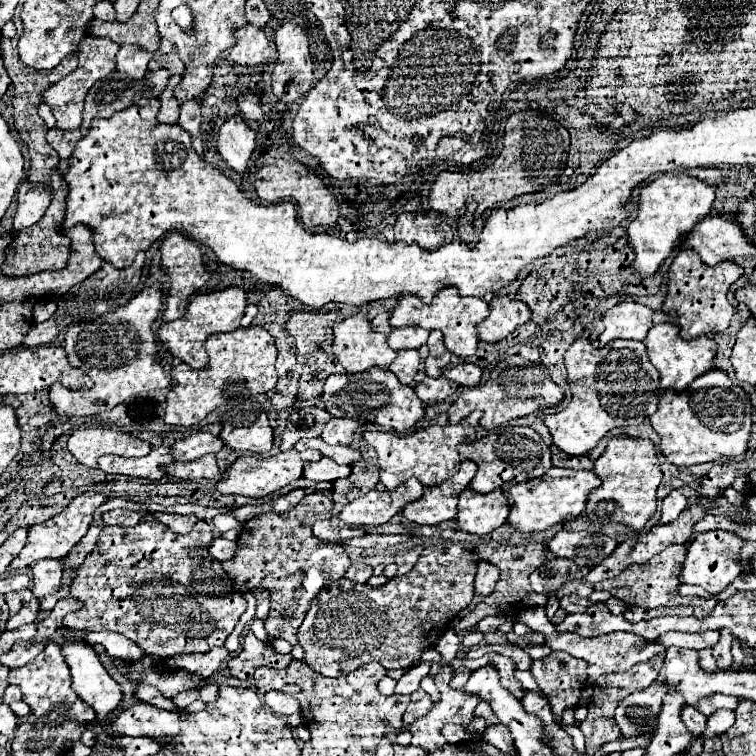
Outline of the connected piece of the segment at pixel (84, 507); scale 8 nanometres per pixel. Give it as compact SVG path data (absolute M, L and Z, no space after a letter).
M85 492L85 494L77 496L75 500L71 500L69 506L67 506L61 514L49 518L49 520L43 522L43 524L31 526L31 528L29 528L29 536L27 536L27 544L25 544L25 548L21 550L21 554L11 562L11 568L15 568L15 570L17 570L17 568L27 568L27 566L31 566L31 564L35 564L37 560L43 560L43 558L57 558L57 560L65 558L65 556L71 552L71 548L87 534L87 530L89 530L89 526L91 526L91 520L93 520L95 508L101 506L105 500L107 500L107 498L105 498L103 494Z

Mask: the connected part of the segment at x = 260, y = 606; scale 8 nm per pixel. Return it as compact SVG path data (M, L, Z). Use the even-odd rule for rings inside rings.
M255 588L255 598L257 598L257 614L255 618L265 620L269 614L269 594L263 588Z

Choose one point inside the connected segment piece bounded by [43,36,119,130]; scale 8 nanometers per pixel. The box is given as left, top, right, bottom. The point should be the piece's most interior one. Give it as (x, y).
(96, 55)

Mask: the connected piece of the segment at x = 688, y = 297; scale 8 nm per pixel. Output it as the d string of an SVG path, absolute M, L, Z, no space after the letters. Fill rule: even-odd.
M681 250L679 256L673 260L669 268L669 282L667 282L667 296L663 302L663 312L675 312L681 326L683 338L695 338L695 336L709 336L723 332L731 316L735 314L735 308L727 302L727 290L729 286L743 276L743 268L735 262L721 262L717 266L707 266L701 262L699 254L693 250Z

